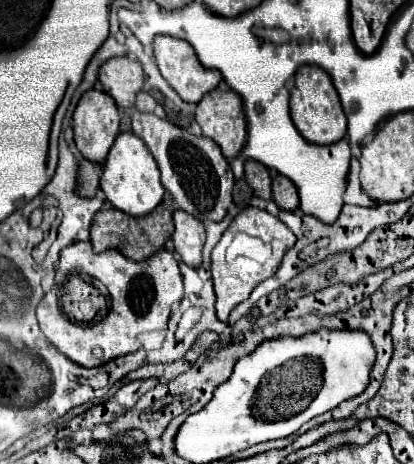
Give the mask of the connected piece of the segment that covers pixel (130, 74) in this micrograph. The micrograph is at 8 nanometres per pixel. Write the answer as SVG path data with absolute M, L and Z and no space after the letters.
M112 57L108 59L98 73L98 79L108 95L114 97L118 107L130 109L134 107L136 93L144 85L142 65L128 57Z

